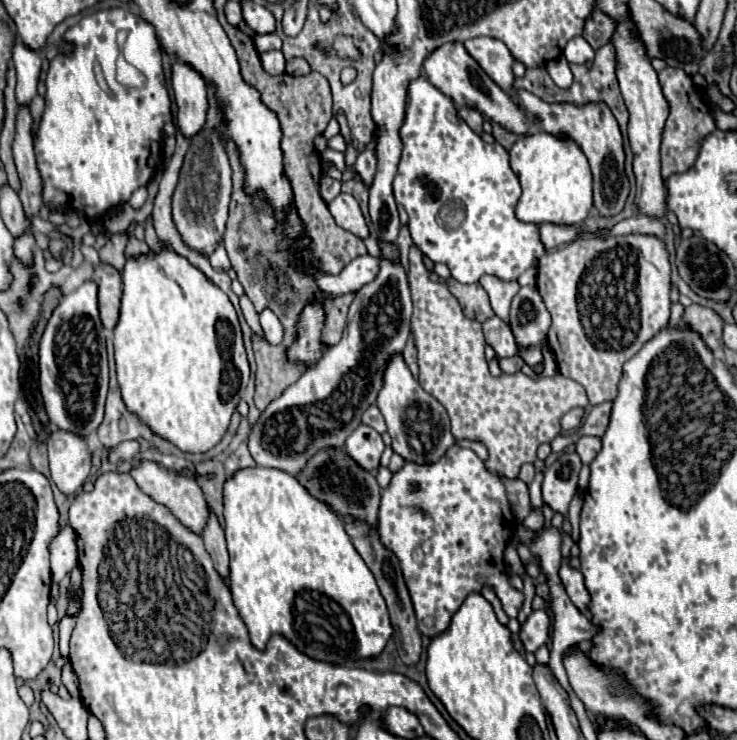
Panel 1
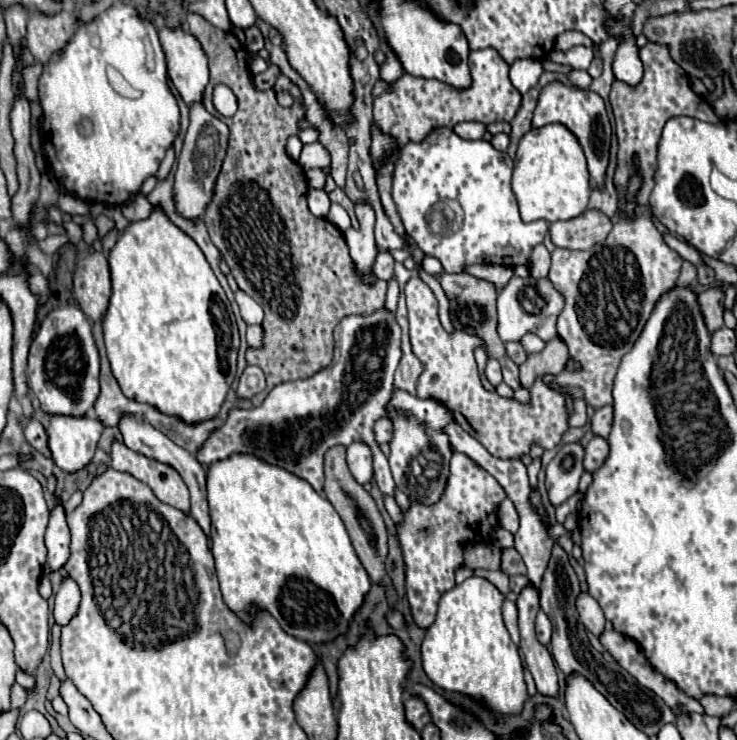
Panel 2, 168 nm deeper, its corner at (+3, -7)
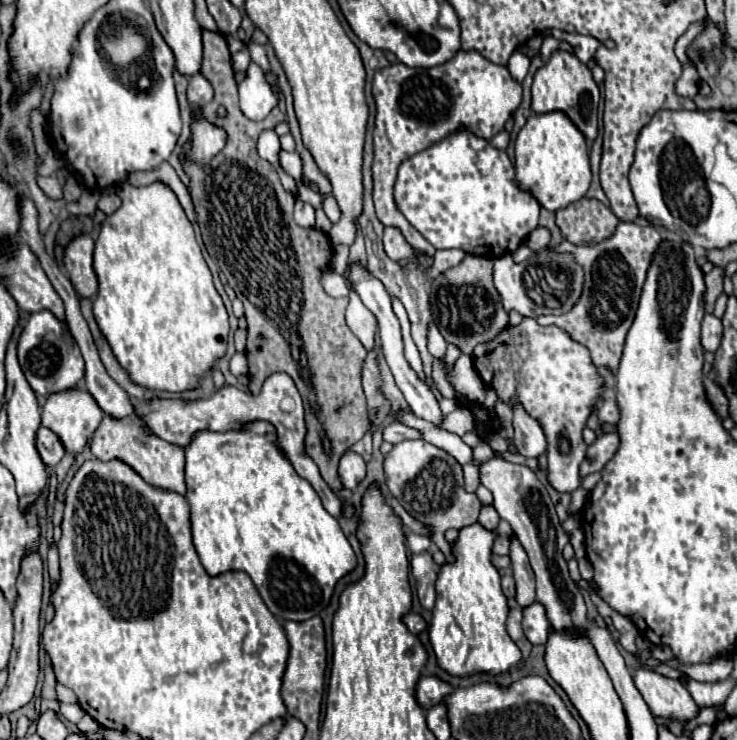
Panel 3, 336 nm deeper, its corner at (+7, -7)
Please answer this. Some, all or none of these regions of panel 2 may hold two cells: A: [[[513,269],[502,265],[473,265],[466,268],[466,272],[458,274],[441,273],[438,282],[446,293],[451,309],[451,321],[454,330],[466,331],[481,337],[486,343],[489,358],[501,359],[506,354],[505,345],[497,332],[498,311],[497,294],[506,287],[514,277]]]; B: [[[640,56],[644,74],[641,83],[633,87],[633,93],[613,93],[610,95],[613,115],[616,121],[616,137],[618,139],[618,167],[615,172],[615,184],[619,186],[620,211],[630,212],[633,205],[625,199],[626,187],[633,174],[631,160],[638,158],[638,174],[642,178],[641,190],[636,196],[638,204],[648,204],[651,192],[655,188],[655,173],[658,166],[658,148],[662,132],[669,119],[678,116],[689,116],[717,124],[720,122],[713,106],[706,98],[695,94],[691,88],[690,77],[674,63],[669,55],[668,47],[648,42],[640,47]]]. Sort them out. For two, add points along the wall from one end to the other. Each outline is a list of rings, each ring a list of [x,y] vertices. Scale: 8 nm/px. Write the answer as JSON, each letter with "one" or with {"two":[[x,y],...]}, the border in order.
{"A":{"two":[[466,272],[487,280],[498,291]]},"B":"one"}

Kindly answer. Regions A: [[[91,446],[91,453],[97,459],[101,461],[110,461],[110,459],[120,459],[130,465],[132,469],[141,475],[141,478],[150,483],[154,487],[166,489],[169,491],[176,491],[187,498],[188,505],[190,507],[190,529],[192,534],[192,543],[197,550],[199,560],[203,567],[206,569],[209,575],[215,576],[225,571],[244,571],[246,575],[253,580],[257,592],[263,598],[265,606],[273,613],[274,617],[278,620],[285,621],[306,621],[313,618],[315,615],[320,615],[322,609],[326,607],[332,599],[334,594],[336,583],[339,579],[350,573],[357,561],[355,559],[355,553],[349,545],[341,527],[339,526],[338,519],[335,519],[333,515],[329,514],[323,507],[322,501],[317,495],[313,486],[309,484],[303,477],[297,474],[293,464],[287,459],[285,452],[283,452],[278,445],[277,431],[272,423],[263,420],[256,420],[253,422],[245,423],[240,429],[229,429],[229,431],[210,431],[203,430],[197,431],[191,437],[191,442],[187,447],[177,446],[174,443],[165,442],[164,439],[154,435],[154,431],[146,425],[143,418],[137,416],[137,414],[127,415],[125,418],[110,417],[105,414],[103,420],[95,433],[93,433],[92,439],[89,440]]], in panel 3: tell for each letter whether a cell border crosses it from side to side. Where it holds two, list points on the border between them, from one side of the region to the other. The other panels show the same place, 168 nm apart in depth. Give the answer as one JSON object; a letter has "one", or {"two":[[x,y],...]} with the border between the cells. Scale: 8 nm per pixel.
{"A":{"two":[[184,448],[184,471],[184,494]]}}

